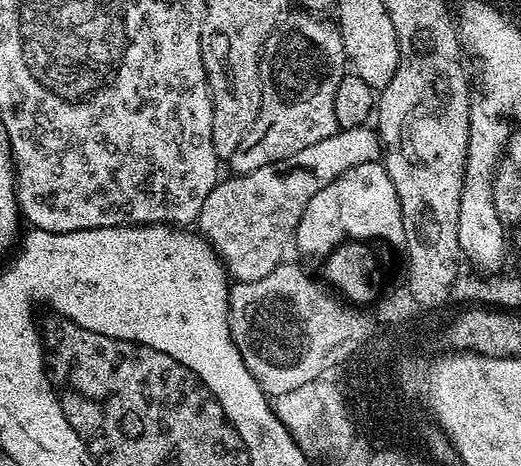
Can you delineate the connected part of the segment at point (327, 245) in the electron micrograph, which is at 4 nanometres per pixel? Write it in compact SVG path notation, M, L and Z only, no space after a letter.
M379 161L361 163L361 167L345 171L345 175L309 199L301 215L301 223L295 229L296 250L307 257L330 258L348 239L355 243L388 241L397 247L405 246L401 203L393 187L393 179L389 179L387 174L386 164Z

